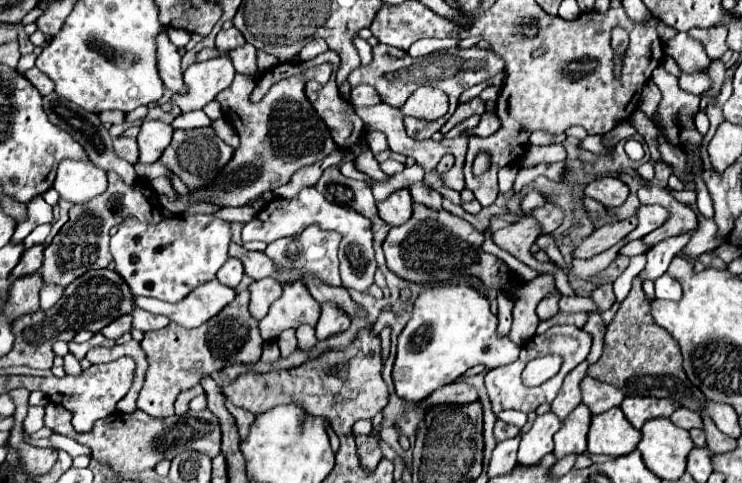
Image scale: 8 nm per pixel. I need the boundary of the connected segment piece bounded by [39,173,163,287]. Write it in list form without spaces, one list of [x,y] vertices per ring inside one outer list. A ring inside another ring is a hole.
[[[107,173],[109,177],[109,189],[95,197],[93,201],[87,201],[85,205],[73,205],[69,209],[69,221],[61,227],[61,231],[55,235],[49,247],[45,247],[45,259],[39,269],[45,285],[59,285],[67,287],[71,281],[81,277],[83,273],[91,269],[103,269],[107,267],[113,257],[109,253],[109,229],[113,225],[119,225],[125,217],[133,215],[139,221],[145,223],[159,223],[161,221],[161,203],[155,191],[149,187],[145,179],[139,179],[137,185],[125,185],[123,179],[117,173]]]

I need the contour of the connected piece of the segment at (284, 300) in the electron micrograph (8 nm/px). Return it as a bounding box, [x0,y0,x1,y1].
[259,279,321,341]

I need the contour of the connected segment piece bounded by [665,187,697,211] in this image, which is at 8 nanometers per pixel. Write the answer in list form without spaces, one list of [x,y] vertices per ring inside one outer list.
[[[665,187],[665,191],[667,191],[667,193],[671,193],[671,195],[679,202],[685,203],[697,211],[695,190],[683,189],[681,191],[671,191],[671,189],[667,189],[667,187]]]

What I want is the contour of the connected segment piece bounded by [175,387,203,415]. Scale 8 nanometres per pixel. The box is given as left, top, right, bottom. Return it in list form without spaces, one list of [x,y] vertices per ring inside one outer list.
[[[193,387],[193,389],[189,389],[187,393],[181,393],[181,395],[177,397],[177,401],[175,401],[175,413],[177,413],[177,415],[183,415],[183,413],[187,411],[189,401],[191,401],[193,397],[197,397],[197,395],[203,395],[203,387]]]

